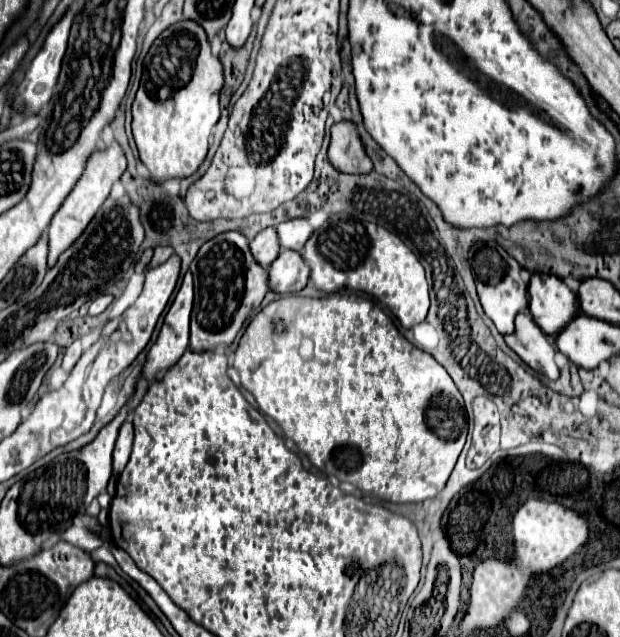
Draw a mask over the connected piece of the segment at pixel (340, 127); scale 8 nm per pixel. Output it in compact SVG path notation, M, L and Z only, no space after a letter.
M342 119L332 125L328 157L330 157L330 163L342 173L370 173L372 171L372 161L366 155L356 123L352 121Z

